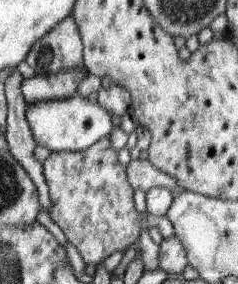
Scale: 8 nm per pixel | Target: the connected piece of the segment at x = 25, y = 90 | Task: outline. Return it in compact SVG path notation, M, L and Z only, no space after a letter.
M71 68L57 76L35 76L21 82L21 98L25 106L47 100L67 100L77 94L77 84L87 76L85 68Z

